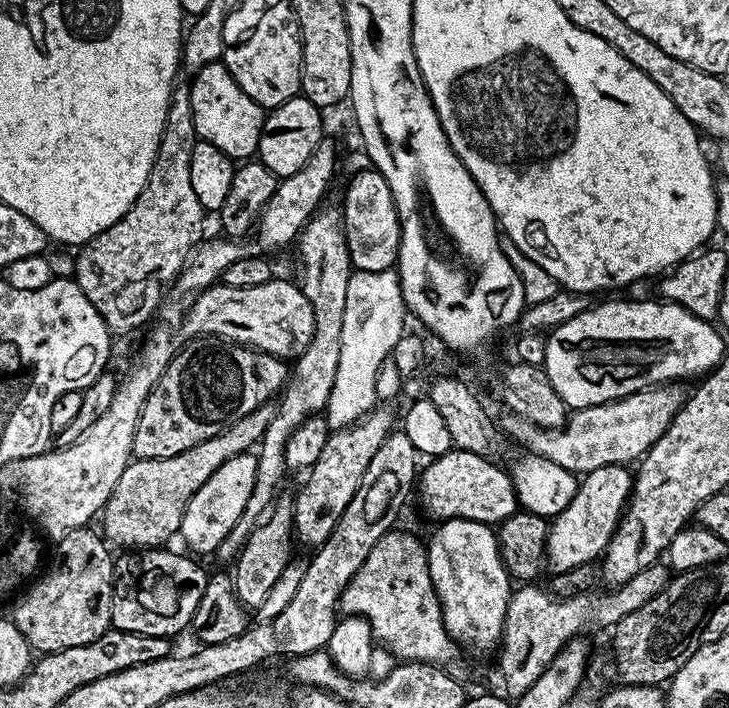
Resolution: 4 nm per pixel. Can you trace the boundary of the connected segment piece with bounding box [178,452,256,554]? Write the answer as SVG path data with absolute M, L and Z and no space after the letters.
M243 452L230 458L230 462L222 462L222 466L218 466L218 470L210 474L206 486L202 486L202 490L198 490L194 498L190 498L186 514L182 514L178 536L193 548L191 549L193 553L215 553L217 546L226 538L226 534L234 530L234 522L238 522L238 518L242 518L242 510L246 510L250 490L254 490L255 473L255 455L252 452Z

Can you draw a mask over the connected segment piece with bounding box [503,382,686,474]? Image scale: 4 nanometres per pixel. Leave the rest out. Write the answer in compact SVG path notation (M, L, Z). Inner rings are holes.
M676 382L663 383L608 404L575 409L560 428L540 428L529 420L523 420L521 416L511 414L505 415L503 427L510 436L512 431L511 439L525 444L528 447L525 449L531 455L546 458L573 474L593 472L598 470L598 466L611 464L628 466L631 460L639 461L672 425L673 418L686 399L686 392L680 386Z

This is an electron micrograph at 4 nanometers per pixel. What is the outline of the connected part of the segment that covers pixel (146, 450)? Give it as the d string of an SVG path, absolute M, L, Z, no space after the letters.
M192 338L181 343L162 378L146 398L146 406L142 406L134 434L133 457L137 460L174 458L174 454L182 454L182 450L190 450L190 446L198 446L198 442L214 438L214 434L226 430L226 426L238 422L238 418L269 403L283 389L290 375L289 365L284 364L287 363L281 357L220 338Z

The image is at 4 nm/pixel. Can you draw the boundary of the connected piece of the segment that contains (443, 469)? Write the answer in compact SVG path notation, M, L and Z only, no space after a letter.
M457 448L453 451L429 459L418 476L418 496L420 504L436 519L473 520L479 524L499 526L510 514L518 511L516 491L511 475L500 469L499 463L470 454Z

